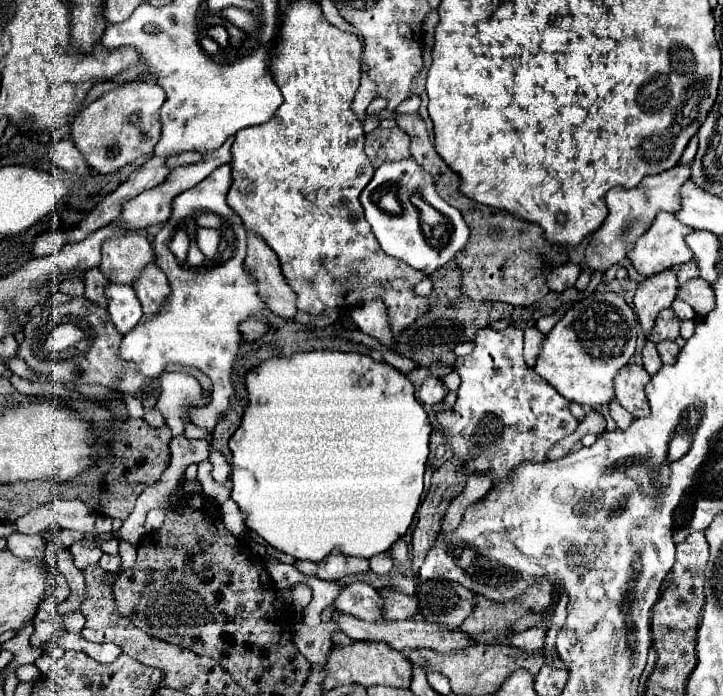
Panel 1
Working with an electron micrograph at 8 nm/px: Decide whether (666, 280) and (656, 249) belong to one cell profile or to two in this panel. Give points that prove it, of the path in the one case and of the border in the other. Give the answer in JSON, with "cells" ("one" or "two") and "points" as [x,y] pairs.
{"cells":"two","points":[[647,277],[653,276],[654,274],[658,274],[658,272],[662,272],[662,270],[667,270],[668,268],[674,268]]}

